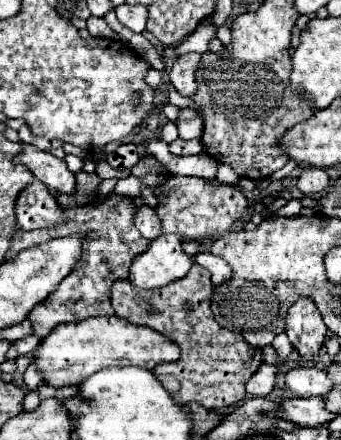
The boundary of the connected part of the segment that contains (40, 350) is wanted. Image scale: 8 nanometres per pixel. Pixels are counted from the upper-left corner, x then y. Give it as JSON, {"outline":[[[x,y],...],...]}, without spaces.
{"outline":[[[111,315],[111,317],[87,317],[85,321],[79,323],[63,323],[55,327],[55,331],[45,335],[37,345],[33,363],[47,385],[65,387],[81,383],[83,379],[87,379],[89,375],[103,367],[135,365],[143,369],[153,369],[163,361],[177,359],[179,347],[161,333],[143,325],[133,325],[117,315]]]}

